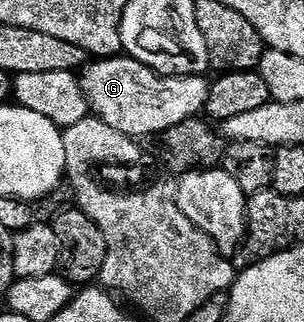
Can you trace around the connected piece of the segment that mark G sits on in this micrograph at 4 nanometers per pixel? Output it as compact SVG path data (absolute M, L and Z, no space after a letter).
M125 54L98 59L90 63L83 74L85 76L82 75L80 81L89 99L92 115L102 120L110 132L119 132L130 138L152 138L163 130L171 130L171 126L179 126L179 122L200 117L205 111L210 86L205 76L163 76Z

